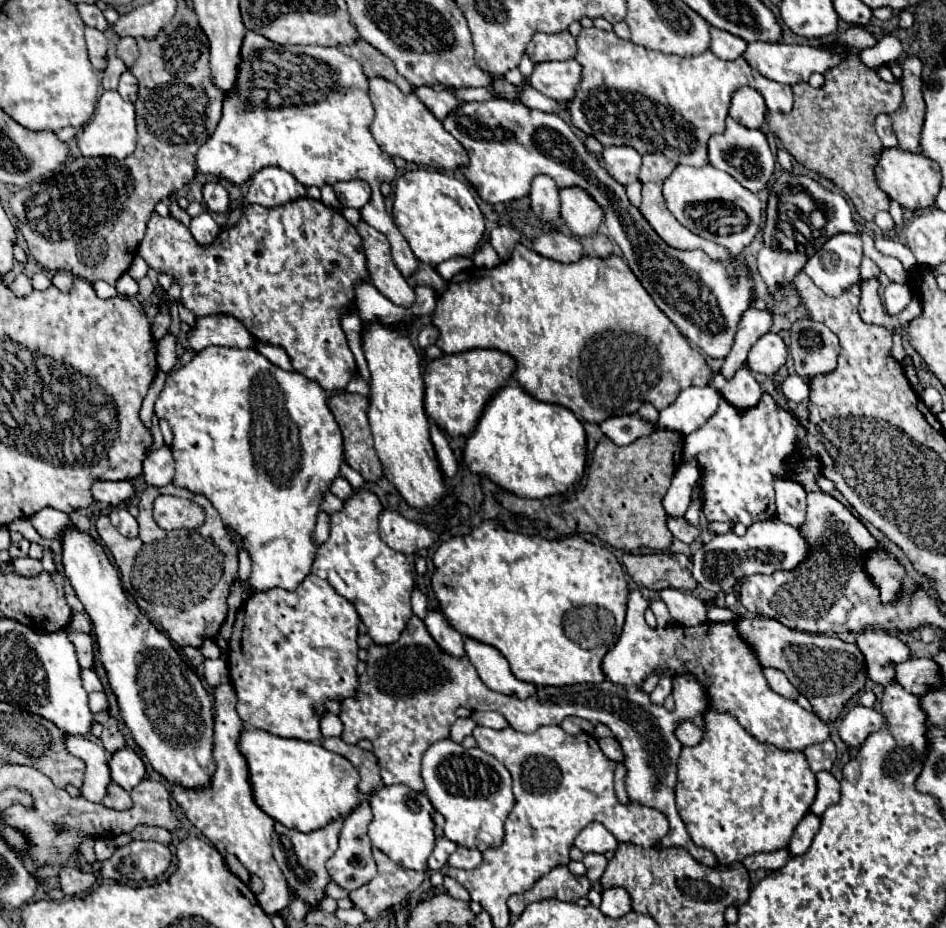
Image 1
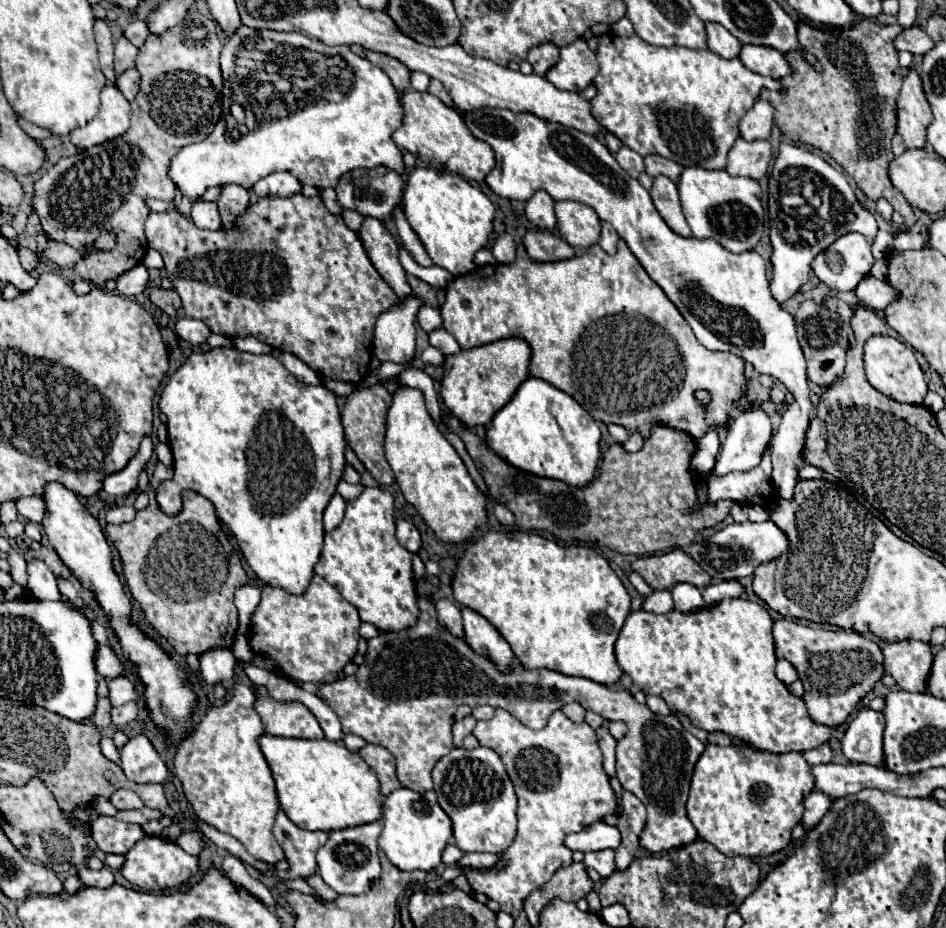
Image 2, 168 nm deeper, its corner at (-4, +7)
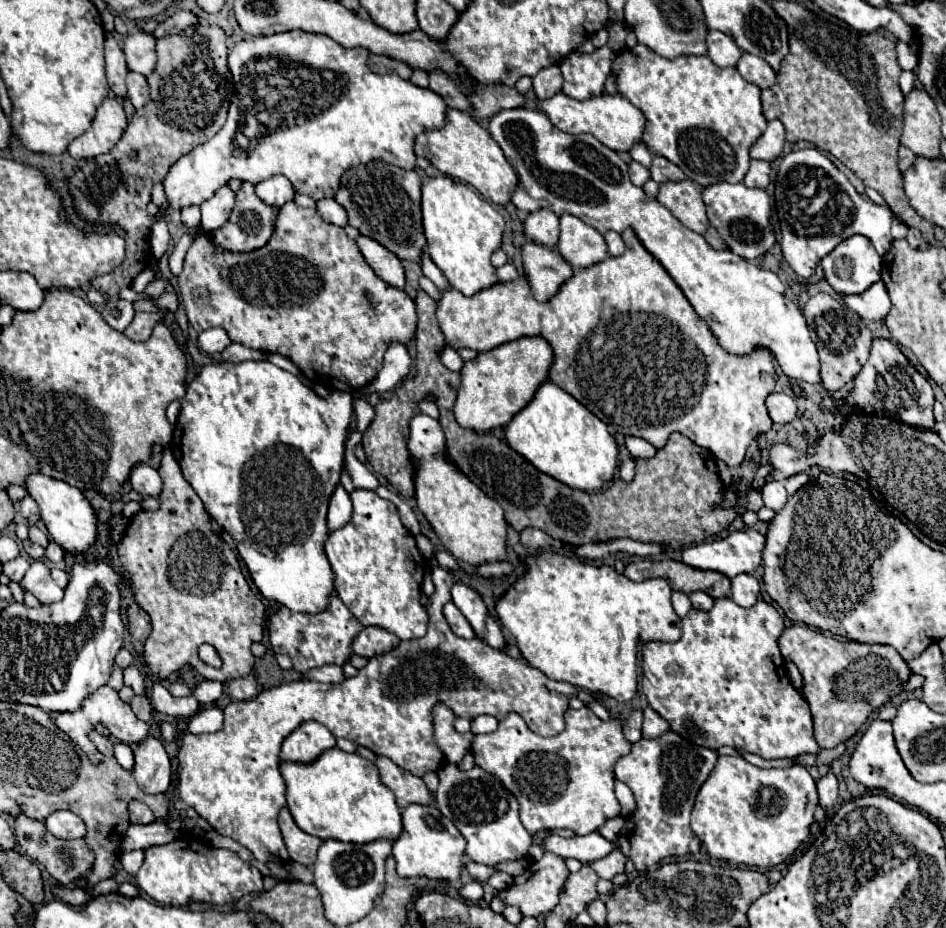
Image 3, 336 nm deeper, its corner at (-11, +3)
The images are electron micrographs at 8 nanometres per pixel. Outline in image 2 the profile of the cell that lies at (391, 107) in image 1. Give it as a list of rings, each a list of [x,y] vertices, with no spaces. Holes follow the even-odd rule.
[[[415,90],[403,92],[401,102],[405,110],[403,126],[393,132],[393,140],[401,152],[411,152],[425,164],[455,172],[467,180],[475,182],[485,180],[485,176],[493,170],[495,164],[493,148],[489,148],[489,144],[477,140],[469,132],[467,124],[463,122],[463,116],[455,108],[445,106],[437,96],[429,92],[415,92]]]

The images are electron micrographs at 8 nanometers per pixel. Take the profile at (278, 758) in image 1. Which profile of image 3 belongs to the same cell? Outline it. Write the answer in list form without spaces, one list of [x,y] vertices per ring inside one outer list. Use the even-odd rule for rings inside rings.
[[[330,748],[330,750],[324,750],[316,760],[306,762],[306,764],[304,762],[280,762],[280,772],[286,782],[288,810],[300,830],[312,836],[318,836],[322,840],[334,838],[342,842],[354,842],[354,844],[372,842],[376,838],[396,840],[396,836],[400,836],[400,808],[396,806],[390,788],[382,784],[374,762],[362,758],[360,754],[356,752],[348,754],[340,748]]]

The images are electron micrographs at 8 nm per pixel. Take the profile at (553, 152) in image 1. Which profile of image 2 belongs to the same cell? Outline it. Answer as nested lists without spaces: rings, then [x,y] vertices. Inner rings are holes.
[[[481,108],[471,114],[463,114],[467,128],[471,130],[473,136],[479,140],[487,142],[495,150],[497,164],[493,172],[487,176],[489,188],[507,200],[521,200],[527,202],[537,190],[549,192],[555,202],[559,200],[575,200],[591,206],[599,220],[609,222],[617,234],[627,242],[631,252],[637,256],[641,266],[647,270],[647,274],[661,286],[661,290],[667,294],[667,298],[677,306],[677,310],[683,314],[683,318],[691,324],[697,340],[707,348],[707,350],[719,350],[719,352],[731,352],[745,362],[753,364],[755,370],[761,374],[775,376],[781,380],[787,390],[793,394],[793,402],[787,406],[781,426],[777,434],[769,442],[771,450],[771,462],[773,462],[773,486],[775,492],[789,500],[793,498],[795,484],[799,482],[797,478],[797,466],[803,464],[803,444],[805,444],[805,432],[809,428],[811,420],[811,410],[813,404],[809,400],[809,388],[807,388],[807,374],[805,374],[805,356],[797,340],[797,330],[795,330],[795,320],[793,316],[771,296],[769,290],[769,280],[767,280],[767,266],[765,260],[755,252],[743,252],[743,254],[733,254],[717,240],[697,240],[697,238],[685,238],[675,234],[667,222],[661,218],[661,214],[655,210],[655,204],[649,196],[649,192],[635,180],[631,178],[613,158],[613,154],[607,150],[605,144],[601,144],[595,136],[589,136],[585,132],[579,132],[575,128],[567,128],[561,124],[553,124],[547,120],[537,118],[535,114],[529,112],[511,112],[511,110],[501,110],[501,108]]]

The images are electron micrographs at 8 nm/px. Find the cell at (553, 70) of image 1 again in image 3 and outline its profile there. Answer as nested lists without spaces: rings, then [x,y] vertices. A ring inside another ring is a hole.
[[[608,46],[596,48],[594,52],[570,52],[562,62],[560,70],[564,76],[562,92],[576,100],[588,100],[592,96],[600,96],[604,88],[604,80],[610,74],[612,52]]]

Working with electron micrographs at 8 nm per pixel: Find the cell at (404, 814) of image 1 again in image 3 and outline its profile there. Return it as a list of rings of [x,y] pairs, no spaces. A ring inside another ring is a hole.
[[[410,804],[402,810],[402,832],[394,840],[392,856],[396,858],[398,876],[426,876],[434,880],[458,880],[464,866],[466,840],[460,830],[438,808]]]

